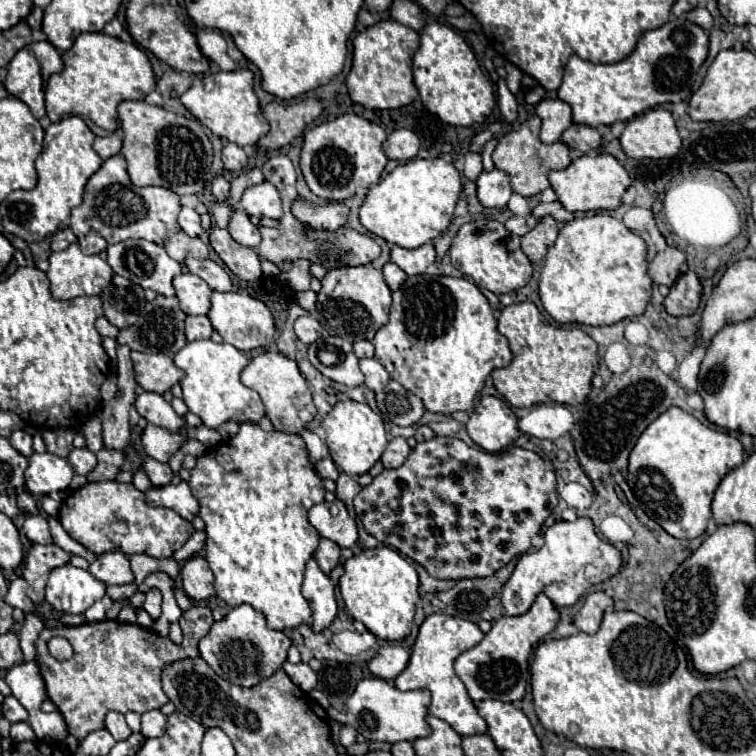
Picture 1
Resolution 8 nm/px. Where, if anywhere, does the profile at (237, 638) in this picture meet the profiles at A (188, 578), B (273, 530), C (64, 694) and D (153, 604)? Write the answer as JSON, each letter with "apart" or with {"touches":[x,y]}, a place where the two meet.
{"A":"apart","B":{"touches":[261,613]},"C":{"touches":[203,636]},"D":"apart"}

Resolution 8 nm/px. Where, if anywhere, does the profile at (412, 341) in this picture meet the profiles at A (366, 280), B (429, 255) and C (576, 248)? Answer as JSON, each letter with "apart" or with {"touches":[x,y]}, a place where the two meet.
{"A":{"touches":[388,316]},"B":{"touches":[417,274]},"C":"apart"}

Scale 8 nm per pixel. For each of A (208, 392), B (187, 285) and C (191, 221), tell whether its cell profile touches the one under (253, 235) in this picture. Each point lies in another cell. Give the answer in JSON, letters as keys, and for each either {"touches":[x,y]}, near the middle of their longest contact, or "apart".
{"A":"apart","B":"apart","C":"apart"}

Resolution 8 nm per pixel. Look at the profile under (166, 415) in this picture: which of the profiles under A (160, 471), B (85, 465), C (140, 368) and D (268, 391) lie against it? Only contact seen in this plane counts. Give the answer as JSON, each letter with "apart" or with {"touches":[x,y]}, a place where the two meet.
{"A":"apart","B":"apart","C":{"touches":[154,391]},"D":"apart"}

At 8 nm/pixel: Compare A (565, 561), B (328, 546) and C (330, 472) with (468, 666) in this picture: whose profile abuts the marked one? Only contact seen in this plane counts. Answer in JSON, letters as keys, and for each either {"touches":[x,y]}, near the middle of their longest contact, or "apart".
{"A":{"touches":[533,602]},"B":"apart","C":"apart"}

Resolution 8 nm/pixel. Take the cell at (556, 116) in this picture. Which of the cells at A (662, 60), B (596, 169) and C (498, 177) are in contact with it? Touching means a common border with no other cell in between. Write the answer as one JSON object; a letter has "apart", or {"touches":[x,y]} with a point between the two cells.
{"A":{"touches":[569,106]},"B":"apart","C":"apart"}

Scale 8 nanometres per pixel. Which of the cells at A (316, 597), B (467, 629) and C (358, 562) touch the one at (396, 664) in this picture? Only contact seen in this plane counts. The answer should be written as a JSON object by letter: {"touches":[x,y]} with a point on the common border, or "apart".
{"A":"apart","B":{"touches":[405,666]},"C":{"touches":[390,643]}}

